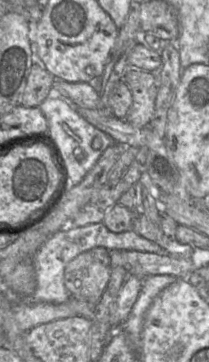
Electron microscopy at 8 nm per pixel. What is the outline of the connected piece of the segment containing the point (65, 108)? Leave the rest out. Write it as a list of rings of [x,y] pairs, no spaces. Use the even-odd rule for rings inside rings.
[[[59,95],[48,96],[40,105],[40,109],[48,122],[47,131],[56,142],[64,158],[68,171],[69,186],[75,186],[94,167],[103,152],[116,142],[108,134],[85,120],[70,101],[65,100]],[[96,137],[101,140],[101,147],[99,149],[92,147],[92,141]]]

